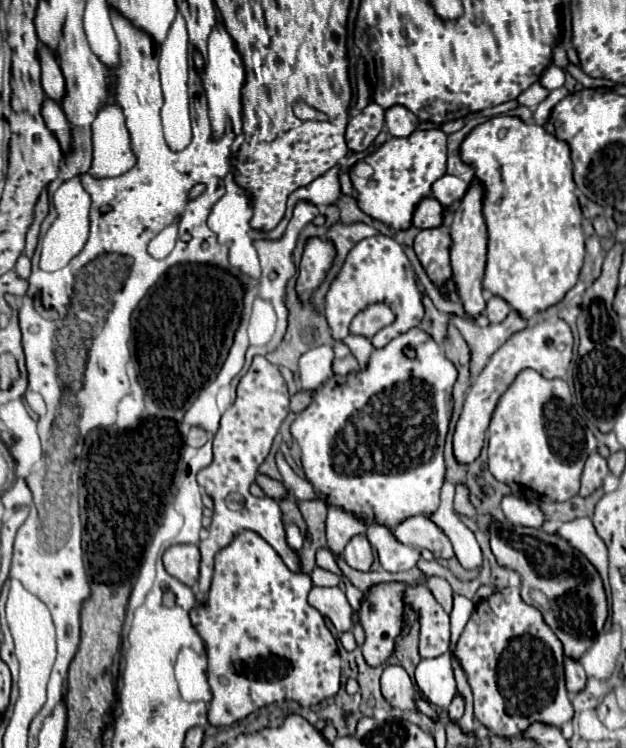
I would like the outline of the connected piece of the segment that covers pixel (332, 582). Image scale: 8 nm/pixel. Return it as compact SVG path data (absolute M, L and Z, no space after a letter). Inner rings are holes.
M314 569L310 579L314 585L320 585L320 587L336 587L338 585L338 577L330 571L324 571L324 569Z

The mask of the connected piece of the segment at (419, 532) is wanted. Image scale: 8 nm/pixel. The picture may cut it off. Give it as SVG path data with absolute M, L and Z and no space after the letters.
M410 517L392 529L392 533L406 545L432 551L437 559L450 559L455 555L446 533L428 517Z

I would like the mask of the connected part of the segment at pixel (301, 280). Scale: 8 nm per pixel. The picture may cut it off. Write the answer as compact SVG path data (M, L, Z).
M310 237L306 241L302 261L298 265L298 279L296 279L296 293L302 303L308 303L324 281L328 269L332 267L336 257L336 247L332 241L322 237Z

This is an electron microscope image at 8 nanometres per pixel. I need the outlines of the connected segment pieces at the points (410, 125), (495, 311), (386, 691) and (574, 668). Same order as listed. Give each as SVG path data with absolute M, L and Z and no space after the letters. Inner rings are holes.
M392 105L390 109L386 109L384 121L386 129L394 137L408 137L408 133L412 133L418 127L418 117L404 105Z
M490 297L490 301L486 303L484 313L490 319L490 323L500 323L510 313L510 305L500 297Z
M388 665L382 673L380 679L380 687L382 687L382 695L384 699L392 705L398 707L402 711L410 711L416 713L416 703L414 696L416 690L410 676L400 665Z
M566 659L564 669L566 669L566 687L568 687L568 691L572 695L580 693L586 687L586 679L588 679L584 669L582 669L582 665L578 661L568 661Z

